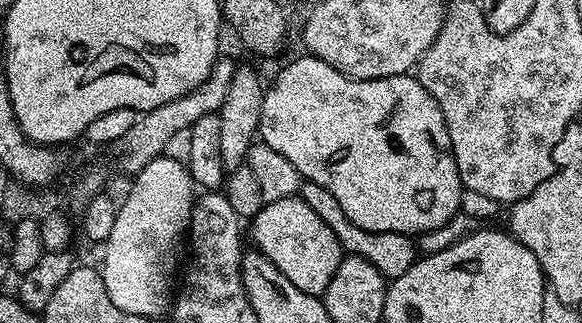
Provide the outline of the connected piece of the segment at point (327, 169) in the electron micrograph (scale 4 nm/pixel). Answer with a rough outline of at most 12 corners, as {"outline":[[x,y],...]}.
{"outline":[[319,58],[265,87],[257,137],[362,230],[461,211],[444,112],[410,74]]}

